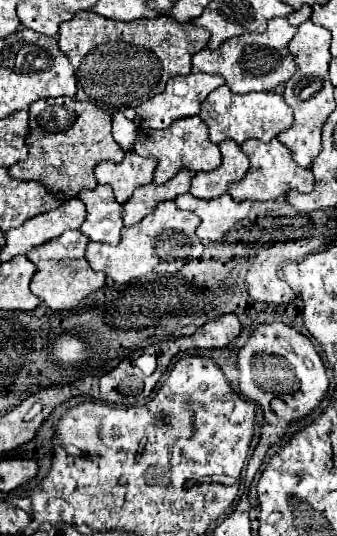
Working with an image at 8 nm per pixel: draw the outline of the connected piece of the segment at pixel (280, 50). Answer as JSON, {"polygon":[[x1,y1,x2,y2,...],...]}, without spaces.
{"polygon":[[272,18,268,22,268,30,264,34,244,34,240,38,232,38,224,42,218,50,200,50,192,56,192,66,196,72,220,74,226,80,226,86,234,92,270,92,280,84,288,82,288,78,296,72,296,60,292,58,288,44,294,38,296,28,288,24,286,18]]}

